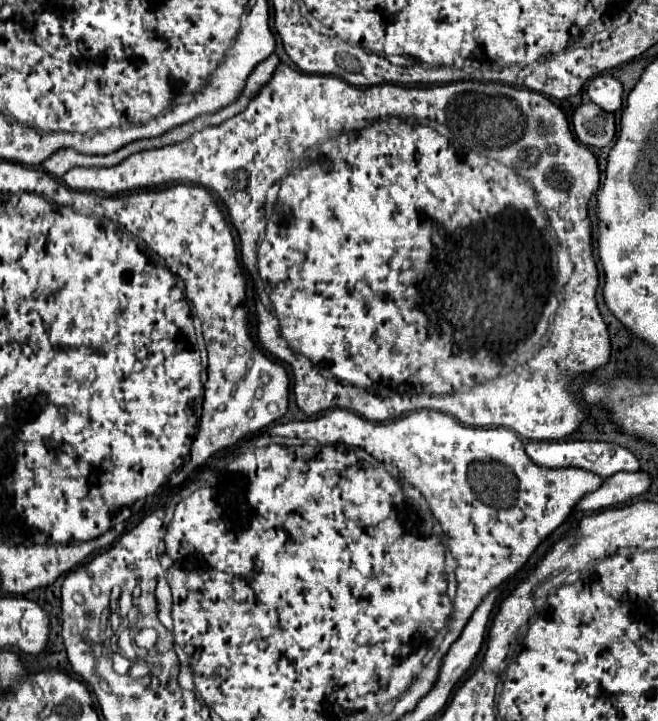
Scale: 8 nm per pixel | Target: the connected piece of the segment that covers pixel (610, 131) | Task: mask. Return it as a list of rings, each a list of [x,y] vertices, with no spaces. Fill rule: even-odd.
[[[593,102],[581,104],[573,112],[573,132],[585,146],[607,146],[615,136],[613,114],[607,114]]]

